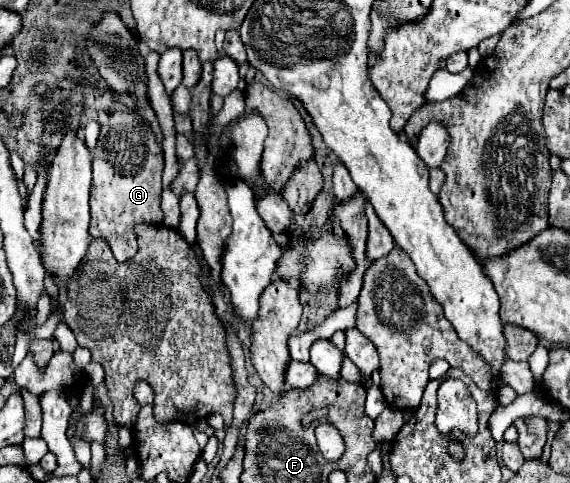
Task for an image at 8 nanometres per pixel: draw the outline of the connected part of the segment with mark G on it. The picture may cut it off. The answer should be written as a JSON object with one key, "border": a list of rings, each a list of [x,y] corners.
{"border":[[[114,111],[108,117],[108,123],[100,129],[100,139],[94,149],[94,183],[90,191],[90,235],[102,237],[114,253],[118,263],[128,261],[136,253],[136,237],[132,233],[136,223],[160,225],[164,221],[164,213],[160,209],[160,193],[162,193],[162,169],[164,169],[164,151],[160,141],[156,139],[150,123],[138,111]]]}

